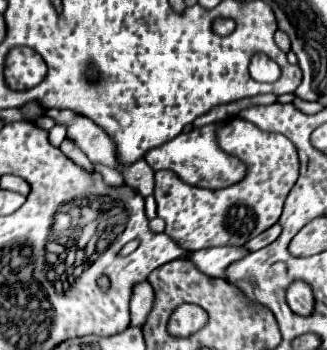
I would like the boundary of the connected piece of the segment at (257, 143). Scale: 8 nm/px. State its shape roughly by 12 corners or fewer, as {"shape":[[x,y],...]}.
{"shape":[[219,122],[241,182],[207,190],[155,172],[165,234],[189,252],[241,246],[279,220],[297,148]]}

